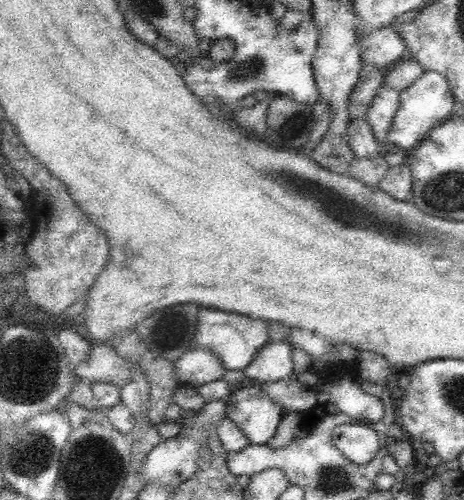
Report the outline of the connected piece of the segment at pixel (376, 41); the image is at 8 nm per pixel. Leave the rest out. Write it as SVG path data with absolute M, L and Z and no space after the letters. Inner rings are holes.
M392 24L360 36L358 45L362 60L376 64L378 68L391 67L393 61L407 53L402 34L398 34Z

